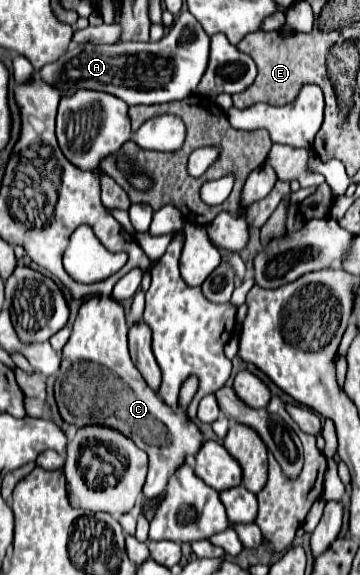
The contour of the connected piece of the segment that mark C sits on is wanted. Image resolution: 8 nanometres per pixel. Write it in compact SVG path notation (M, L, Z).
M94 295L82 303L72 335L62 349L58 377L64 405L62 419L78 429L86 425L104 425L130 437L134 445L148 453L148 477L142 493L148 499L158 499L166 489L166 479L178 469L178 463L202 447L204 435L186 419L184 411L172 411L150 391L150 387L146 387L146 381L130 363L126 335L124 309L112 297Z

